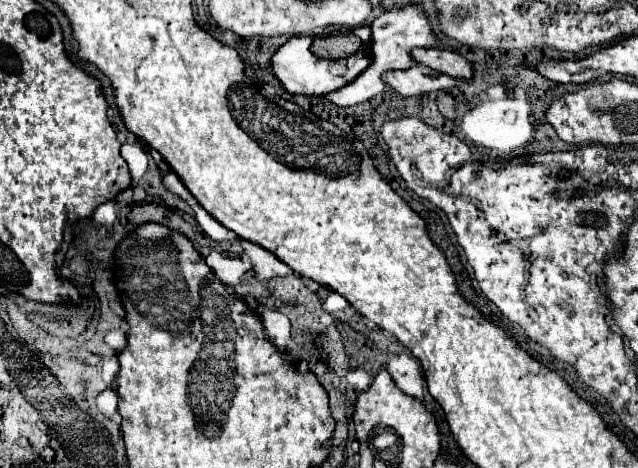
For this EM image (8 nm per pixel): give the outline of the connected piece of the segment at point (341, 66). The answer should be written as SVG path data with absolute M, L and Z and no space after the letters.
M359 26L353 28L353 34L359 36L361 40L361 48L341 60L325 60L325 58L317 58L311 54L311 44L313 38L309 36L293 36L289 38L271 58L271 70L273 76L281 82L281 86L291 92L291 94L329 94L333 90L343 88L345 84L349 84L355 76L359 76L369 64L371 64L371 56L369 56L369 44L371 44L371 28L369 26Z

